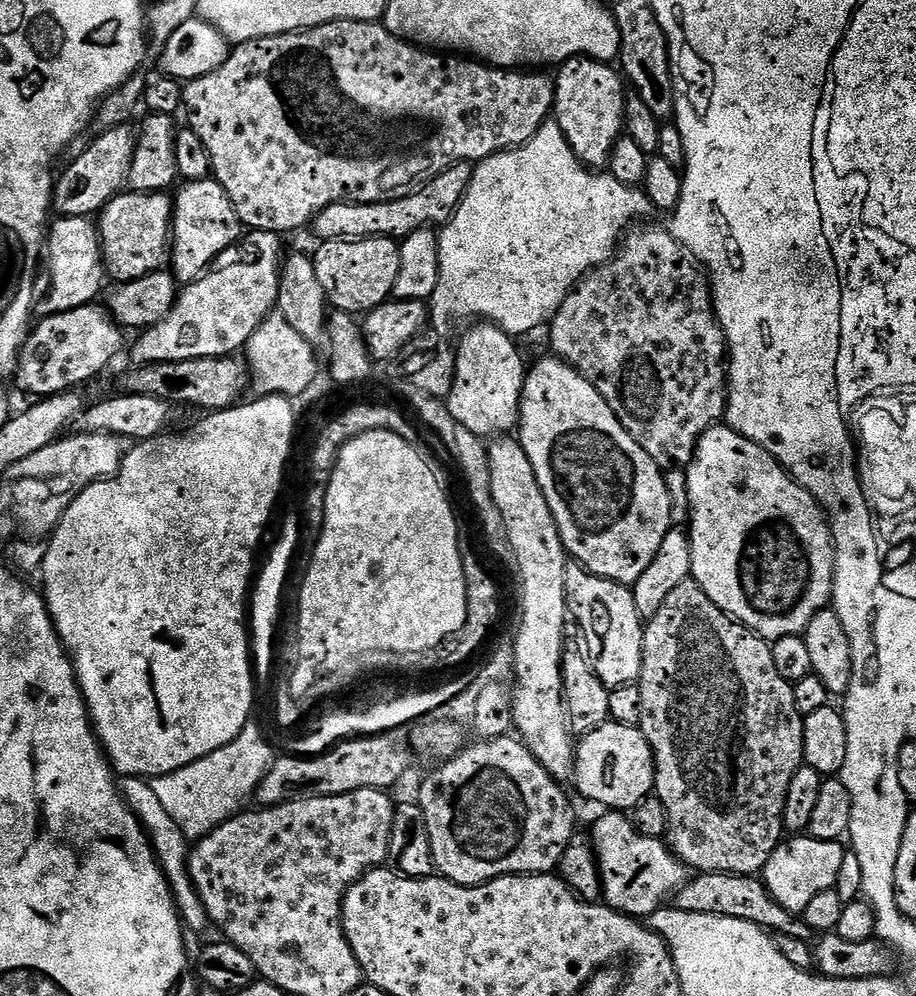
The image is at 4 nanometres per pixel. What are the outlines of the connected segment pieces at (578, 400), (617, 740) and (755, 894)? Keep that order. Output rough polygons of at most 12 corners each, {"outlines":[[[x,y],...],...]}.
{"outlines":[[[559,358],[518,439],[565,553],[631,586],[674,527],[665,473]],[[639,728],[579,737],[574,785],[608,810],[653,795],[656,763]],[[701,872],[674,893],[690,914],[738,918],[811,941],[763,879]]]}

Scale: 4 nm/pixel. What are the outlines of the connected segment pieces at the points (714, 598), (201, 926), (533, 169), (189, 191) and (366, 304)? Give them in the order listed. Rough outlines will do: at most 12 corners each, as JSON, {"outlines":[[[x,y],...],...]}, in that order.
{"outlines":[[[713,424],[686,468],[691,579],[771,642],[832,598],[824,509]],[[125,776],[121,796],[148,833],[181,923],[210,926],[188,872],[190,844],[149,781]],[[554,122],[471,169],[430,316],[547,325],[650,212]],[[214,178],[175,193],[170,271],[203,276],[242,225]],[[393,237],[325,240],[312,256],[325,301],[367,314],[390,299]]]}

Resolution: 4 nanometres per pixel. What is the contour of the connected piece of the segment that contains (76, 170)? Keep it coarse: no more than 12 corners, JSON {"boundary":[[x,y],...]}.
{"boundary":[[105,128],[55,177],[57,217],[95,217],[125,191],[138,132]]}

